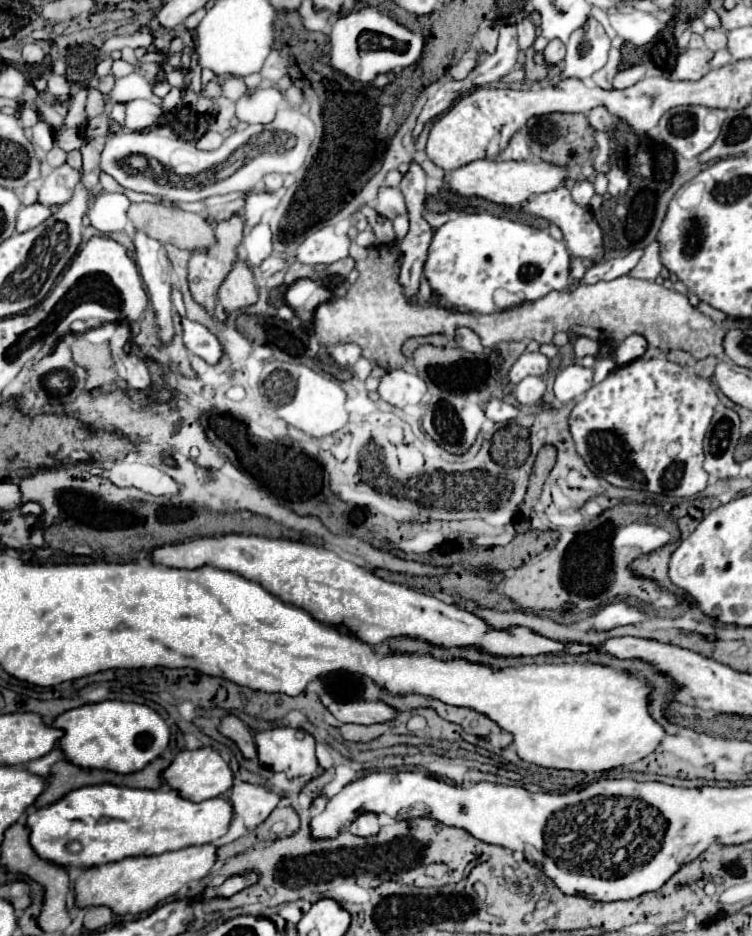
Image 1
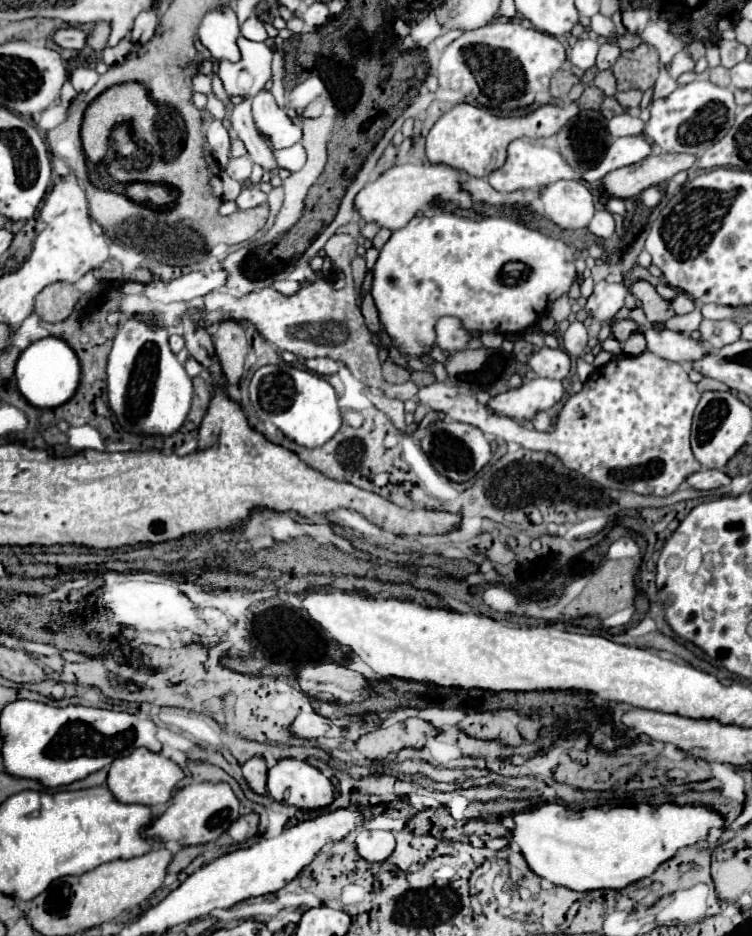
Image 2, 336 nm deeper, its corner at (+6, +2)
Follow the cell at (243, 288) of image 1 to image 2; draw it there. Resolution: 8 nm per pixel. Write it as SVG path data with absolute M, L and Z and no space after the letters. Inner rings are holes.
M227 320L219 324L215 338L215 356L219 358L227 384L237 384L245 374L245 358L249 354L249 342L243 326Z

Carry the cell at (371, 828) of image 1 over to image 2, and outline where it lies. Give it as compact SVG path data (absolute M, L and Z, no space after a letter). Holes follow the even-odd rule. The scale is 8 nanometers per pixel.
M365 830L357 836L357 852L367 862L383 862L395 850L395 838L391 832Z

